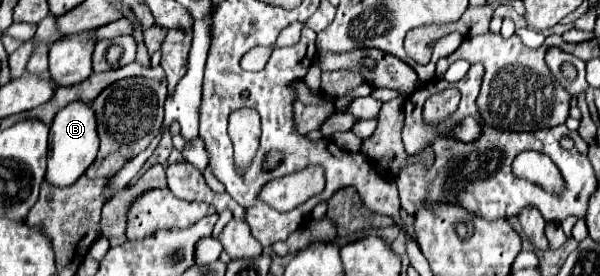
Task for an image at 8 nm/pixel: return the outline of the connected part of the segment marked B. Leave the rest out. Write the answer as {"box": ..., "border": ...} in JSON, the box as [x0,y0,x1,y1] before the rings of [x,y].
{"box":[46,102,98,188],"border":[[[70,102],[66,108],[62,108],[56,114],[50,126],[50,152],[48,152],[46,180],[62,188],[74,184],[94,162],[96,152],[98,152],[98,132],[96,132],[96,114],[92,106],[84,102]]]}

